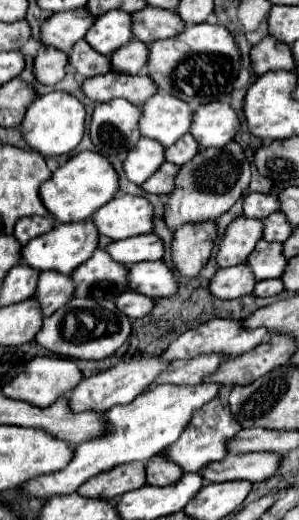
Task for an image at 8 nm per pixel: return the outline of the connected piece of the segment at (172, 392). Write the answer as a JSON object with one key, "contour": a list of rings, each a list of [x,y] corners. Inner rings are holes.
{"contour":[[[203,383],[203,385],[191,385],[191,387],[157,385],[151,391],[137,395],[135,401],[131,401],[129,405],[111,407],[109,411],[105,411],[105,419],[109,427],[105,429],[103,437],[95,437],[75,445],[73,459],[65,469],[29,479],[25,485],[19,487],[19,493],[35,499],[69,495],[69,493],[75,493],[77,487],[83,485],[89,477],[105,473],[117,465],[131,463],[131,461],[149,461],[151,457],[155,457],[157,453],[161,453],[165,447],[169,447],[179,439],[181,431],[191,421],[193,411],[199,409],[203,403],[211,401],[219,393],[219,389],[221,387],[215,383]]]}

